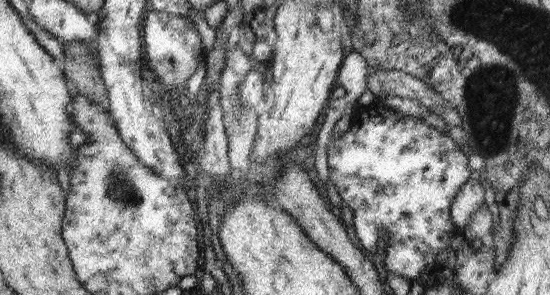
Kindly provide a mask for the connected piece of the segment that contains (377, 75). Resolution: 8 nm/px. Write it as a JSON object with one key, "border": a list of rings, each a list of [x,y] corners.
{"border":[[[370,70],[367,74],[367,88],[374,93],[373,101],[382,101],[386,97],[418,99],[424,109],[436,112],[440,106],[450,107],[434,88],[430,88],[419,78],[401,70]]]}

